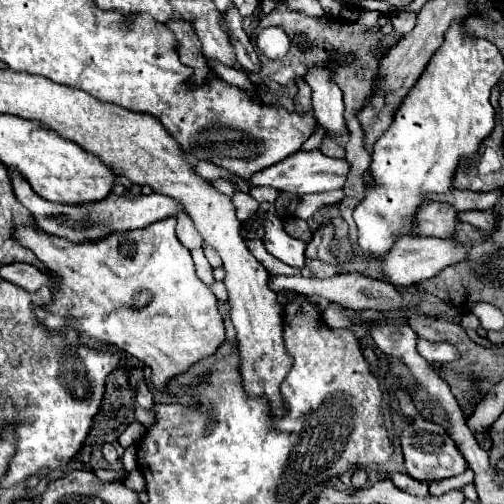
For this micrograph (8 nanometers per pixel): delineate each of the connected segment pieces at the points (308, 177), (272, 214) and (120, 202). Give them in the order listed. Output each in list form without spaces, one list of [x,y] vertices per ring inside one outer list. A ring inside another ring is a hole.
[[[298,151],[290,157],[286,157],[284,161],[254,173],[250,179],[242,179],[238,175],[232,175],[232,177],[214,179],[210,183],[214,183],[214,187],[220,193],[226,193],[228,197],[232,197],[236,191],[250,193],[252,187],[274,187],[276,191],[288,191],[292,195],[302,197],[308,193],[324,193],[324,191],[332,191],[332,189],[342,189],[346,183],[348,171],[350,171],[350,165],[346,159],[330,159],[330,157],[322,155],[320,151]]]
[[[262,203],[258,209],[258,217],[264,223],[264,247],[268,253],[272,253],[276,259],[284,261],[290,267],[304,269],[304,249],[306,243],[290,237],[280,219],[276,217],[276,209],[272,203]]]
[[[8,169],[8,175],[12,177],[12,189],[14,195],[18,197],[18,201],[30,211],[30,215],[34,217],[36,225],[40,229],[44,229],[50,235],[58,235],[70,241],[96,241],[102,239],[110,233],[116,231],[132,231],[132,229],[142,229],[148,227],[160,219],[168,219],[168,217],[176,217],[182,211],[182,205],[178,205],[178,201],[174,201],[172,197],[164,197],[160,193],[152,193],[152,195],[110,195],[104,201],[98,203],[88,203],[88,205],[60,205],[60,203],[50,203],[42,197],[38,197],[34,193],[34,189],[30,189],[30,183],[22,177],[22,173],[14,173],[14,169]]]

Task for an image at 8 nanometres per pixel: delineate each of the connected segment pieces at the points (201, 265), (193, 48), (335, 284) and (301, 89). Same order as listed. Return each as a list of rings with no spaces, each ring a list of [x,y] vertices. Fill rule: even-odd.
[[[194,249],[194,251],[190,251],[190,253],[192,253],[192,259],[194,259],[194,263],[196,263],[196,273],[198,273],[198,277],[200,277],[208,287],[214,285],[212,267],[210,267],[210,263],[206,261],[202,249]]]
[[[172,19],[170,23],[166,23],[168,29],[174,31],[176,41],[178,41],[178,53],[180,53],[180,61],[188,67],[194,69],[192,75],[192,83],[202,85],[208,77],[208,63],[202,55],[202,45],[198,41],[198,35],[194,33],[194,27],[184,21],[184,19]]]
[[[292,275],[292,277],[270,277],[268,281],[270,289],[278,291],[296,291],[300,295],[322,295],[326,299],[330,299],[332,303],[362,311],[362,309],[374,309],[374,311],[394,311],[400,309],[404,299],[402,295],[396,291],[394,285],[384,283],[380,279],[372,279],[372,277],[362,277],[362,275],[338,275],[338,277],[328,277],[328,279],[308,279],[302,275]]]
[[[302,77],[294,79],[296,85],[298,85],[298,93],[294,97],[294,107],[298,113],[304,113],[304,111],[312,111],[312,103],[310,103],[310,87],[306,85],[306,81]]]

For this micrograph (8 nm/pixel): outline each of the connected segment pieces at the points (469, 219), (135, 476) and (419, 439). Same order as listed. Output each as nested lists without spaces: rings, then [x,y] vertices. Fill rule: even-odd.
[[[464,211],[464,213],[458,213],[458,221],[466,221],[470,225],[478,227],[484,233],[490,233],[494,229],[496,219],[500,219],[500,217],[494,211]]]
[[[138,469],[132,471],[132,473],[128,473],[128,477],[124,479],[124,483],[130,485],[130,489],[134,489],[136,493],[140,493],[140,491],[146,489],[146,481],[144,481],[144,477],[142,477],[142,473]]]
[[[416,417],[412,421],[412,425],[408,425],[402,433],[400,433],[400,445],[402,445],[402,453],[404,453],[404,467],[406,473],[422,483],[430,483],[430,481],[440,481],[446,477],[454,477],[466,471],[466,461],[460,455],[456,443],[450,439],[450,435],[444,431],[444,427],[426,421],[424,417]]]

